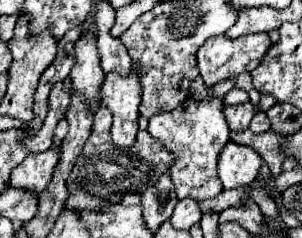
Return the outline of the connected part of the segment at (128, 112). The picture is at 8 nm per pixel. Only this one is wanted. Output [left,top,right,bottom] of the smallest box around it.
[101,70,141,148]

